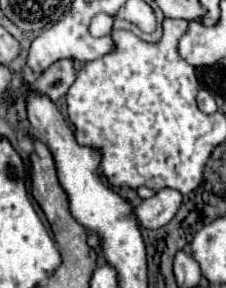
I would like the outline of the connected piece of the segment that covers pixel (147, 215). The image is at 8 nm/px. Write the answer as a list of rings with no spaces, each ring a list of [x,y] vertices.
[[[164,188],[156,192],[152,198],[144,200],[140,206],[136,206],[138,222],[140,226],[150,230],[162,228],[174,218],[180,204],[182,204],[182,194],[174,188]]]

